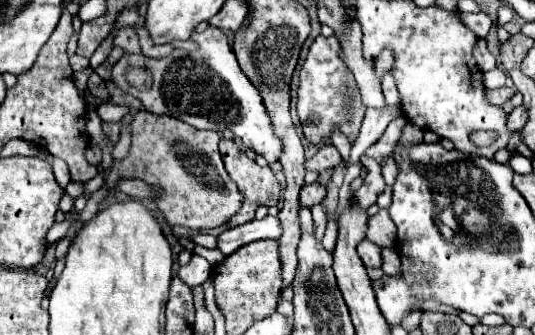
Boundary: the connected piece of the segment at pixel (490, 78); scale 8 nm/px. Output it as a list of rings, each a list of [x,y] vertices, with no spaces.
[[[499,68],[483,74],[483,84],[485,84],[485,88],[489,88],[489,90],[503,88],[503,86],[505,86],[505,80],[507,80],[507,76],[505,76]]]

